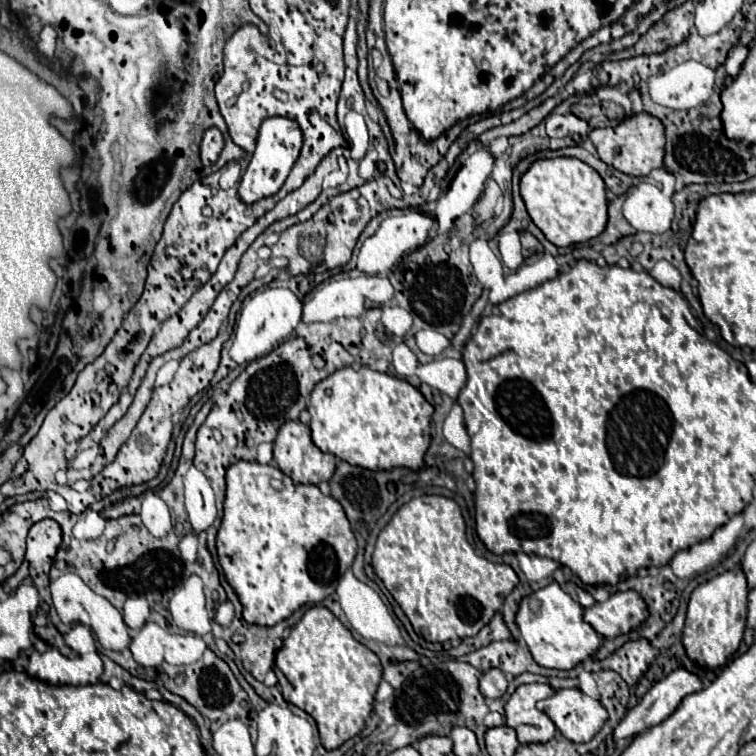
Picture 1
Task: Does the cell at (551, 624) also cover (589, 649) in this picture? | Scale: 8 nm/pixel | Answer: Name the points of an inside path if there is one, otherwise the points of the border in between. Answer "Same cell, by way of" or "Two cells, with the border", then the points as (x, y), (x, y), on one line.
Same cell, by way of (554, 624)

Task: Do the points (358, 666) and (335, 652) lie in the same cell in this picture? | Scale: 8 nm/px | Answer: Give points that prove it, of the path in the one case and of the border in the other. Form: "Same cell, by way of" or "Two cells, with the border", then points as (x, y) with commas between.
Same cell, by way of (349, 664), (343, 652)

